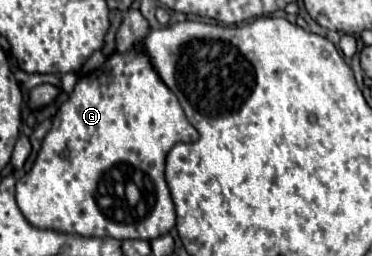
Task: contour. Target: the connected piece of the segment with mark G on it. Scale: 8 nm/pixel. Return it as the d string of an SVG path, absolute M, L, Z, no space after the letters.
M135 44L125 54L113 52L99 70L83 76L77 82L77 86L75 86L73 94L69 96L69 100L59 108L57 116L53 118L53 126L51 126L51 130L47 132L47 136L45 136L45 140L41 144L41 150L37 154L37 160L35 160L35 164L31 168L31 172L27 172L17 182L17 204L19 204L21 212L25 214L25 218L35 228L41 228L41 230L51 228L51 230L81 234L81 236L111 236L111 238L117 238L117 240L125 240L125 238L153 240L153 238L159 238L159 236L167 234L175 226L175 206L173 206L173 200L171 200L171 194L169 194L169 188L167 188L167 182L165 182L165 172L163 172L165 170L165 156L177 142L195 142L197 138L199 138L197 130L189 124L177 96L159 78L159 74L153 68L151 58L145 52L143 44Z

